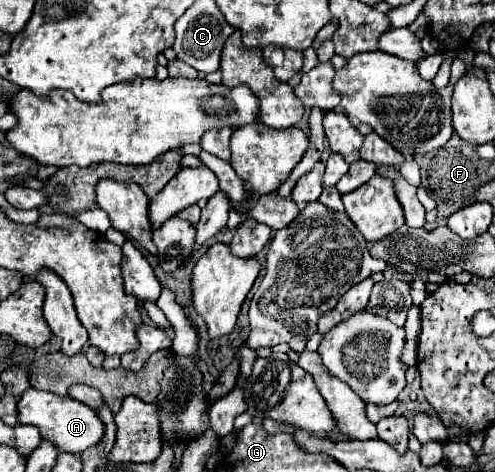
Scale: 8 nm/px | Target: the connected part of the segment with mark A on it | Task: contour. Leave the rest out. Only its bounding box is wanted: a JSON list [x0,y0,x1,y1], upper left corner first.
[17,387,105,453]

